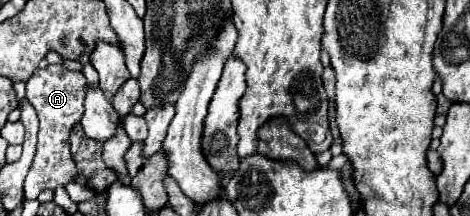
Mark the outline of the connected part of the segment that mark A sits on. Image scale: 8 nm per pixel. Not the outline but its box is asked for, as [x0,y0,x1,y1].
[24,64,86,200]

